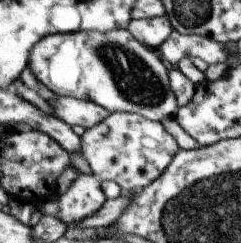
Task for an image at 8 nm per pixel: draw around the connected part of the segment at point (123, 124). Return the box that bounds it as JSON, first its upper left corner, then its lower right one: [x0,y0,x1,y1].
[80,112,180,192]

